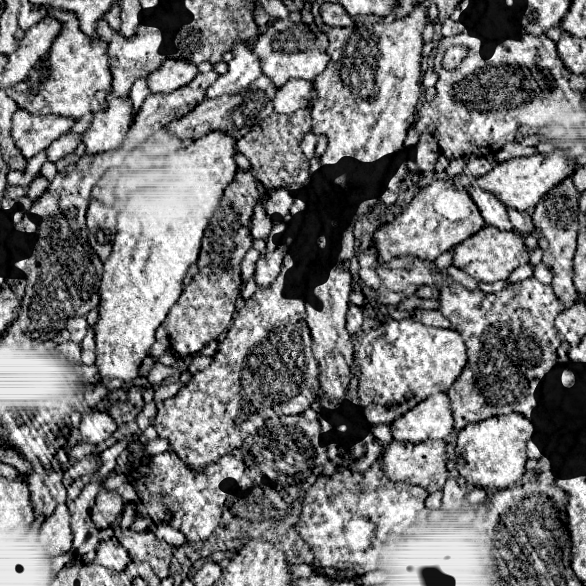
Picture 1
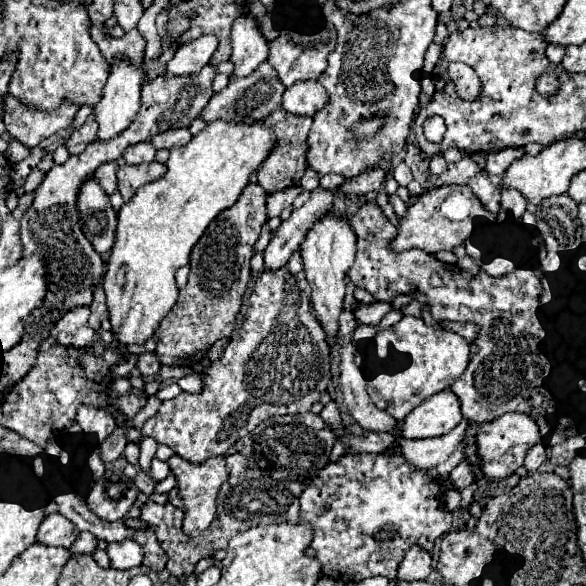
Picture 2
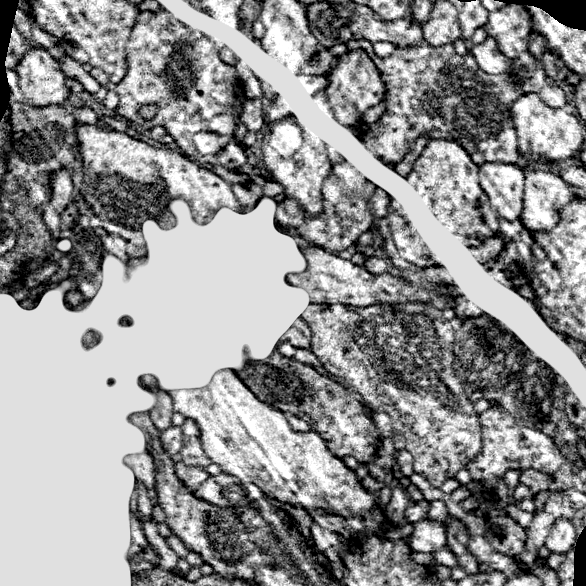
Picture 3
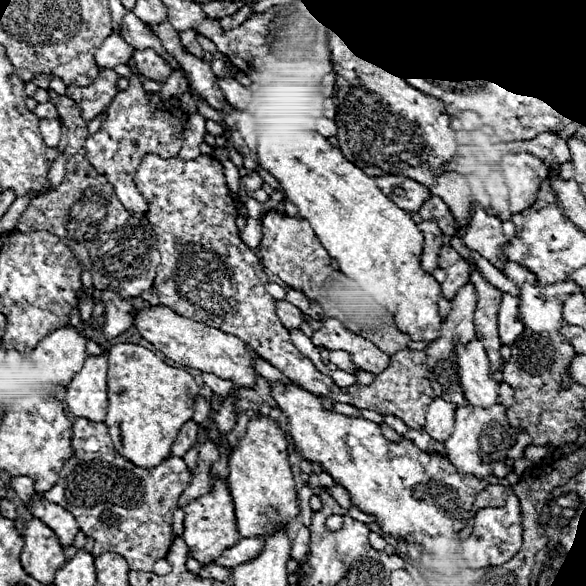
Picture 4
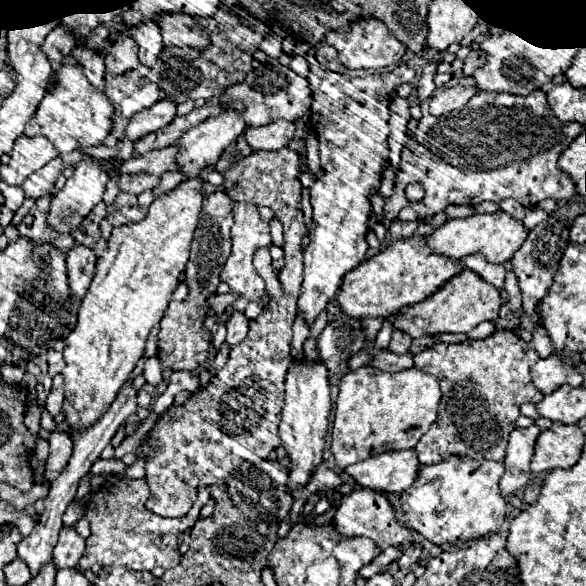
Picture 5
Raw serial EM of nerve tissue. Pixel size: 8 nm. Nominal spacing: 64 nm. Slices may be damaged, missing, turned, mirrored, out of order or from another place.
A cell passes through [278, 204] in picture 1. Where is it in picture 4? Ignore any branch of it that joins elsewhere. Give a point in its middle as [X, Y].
[341, 359]

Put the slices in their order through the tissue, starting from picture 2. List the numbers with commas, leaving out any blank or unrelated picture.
2, 3, 1, 4, 5

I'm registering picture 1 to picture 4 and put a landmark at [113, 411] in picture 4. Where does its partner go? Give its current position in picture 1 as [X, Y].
[428, 393]

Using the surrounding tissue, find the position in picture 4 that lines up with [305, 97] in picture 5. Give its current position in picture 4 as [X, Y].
[464, 461]

